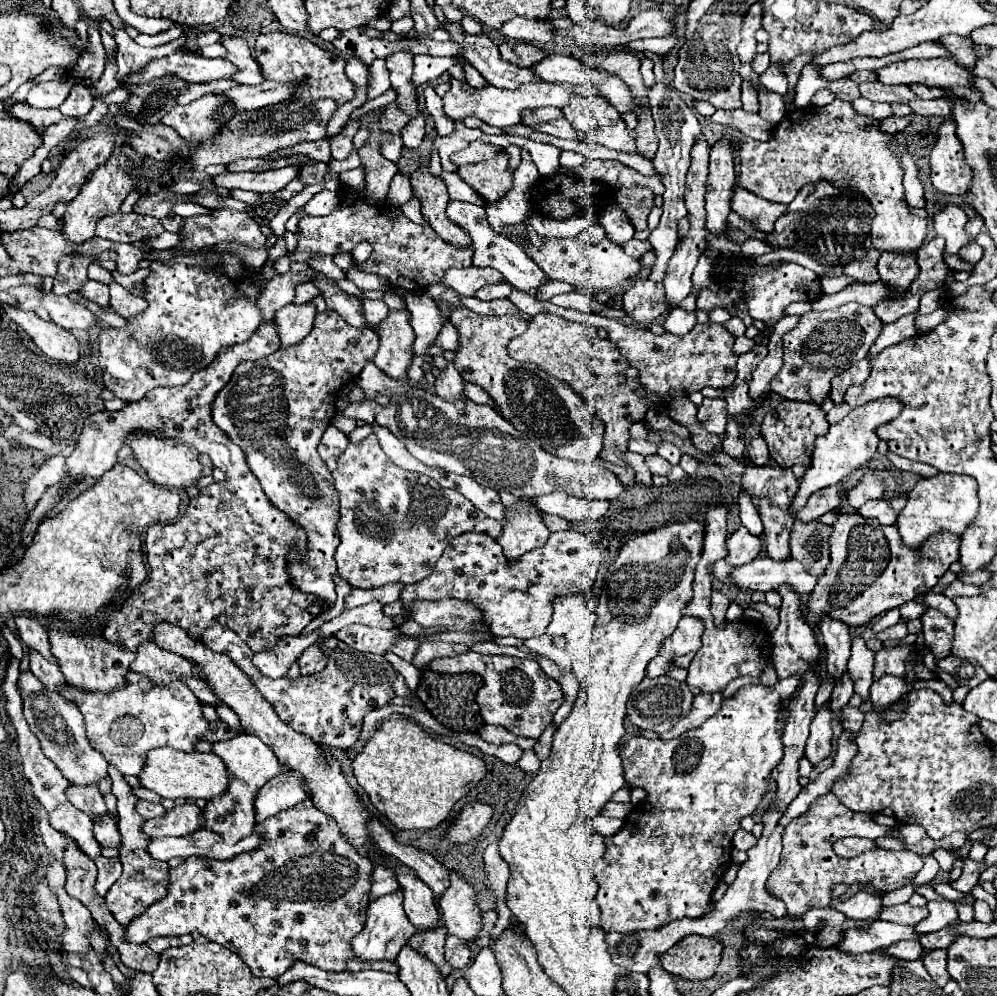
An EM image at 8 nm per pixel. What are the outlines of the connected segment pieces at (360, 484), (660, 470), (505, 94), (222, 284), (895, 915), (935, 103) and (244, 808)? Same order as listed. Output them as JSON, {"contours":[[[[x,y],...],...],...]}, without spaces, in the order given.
{"contours":[[[[376,434],[366,436],[360,444],[350,444],[338,458],[338,468],[332,470],[332,478],[334,490],[338,490],[340,498],[340,546],[336,548],[336,564],[340,576],[348,580],[348,584],[354,588],[382,588],[394,582],[420,582],[428,576],[428,572],[434,570],[438,558],[452,538],[464,532],[486,532],[492,538],[498,538],[502,532],[504,520],[496,522],[484,516],[484,512],[474,508],[474,504],[466,500],[460,492],[442,488],[436,480],[416,472],[408,472],[388,460],[376,440]]],[[[658,454],[648,456],[648,458],[646,458],[646,466],[652,470],[652,474],[668,474],[670,468],[672,468],[672,464],[670,464],[668,460],[660,458]]],[[[456,78],[450,80],[450,90],[446,92],[444,100],[444,112],[446,116],[450,116],[452,120],[464,120],[468,116],[478,116],[482,122],[496,126],[496,128],[506,128],[506,126],[514,126],[520,124],[522,114],[526,110],[538,110],[542,106],[554,106],[554,108],[564,108],[572,94],[580,94],[580,96],[600,96],[600,92],[596,92],[596,88],[592,88],[592,84],[580,84],[580,86],[570,86],[570,84],[548,84],[548,82],[528,82],[528,84],[520,84],[520,88],[514,90],[506,90],[506,88],[496,88],[496,86],[484,86],[484,88],[472,88]]],[[[220,206],[210,214],[184,218],[180,238],[182,242],[172,250],[184,252],[184,256],[152,262],[150,274],[142,280],[142,298],[148,302],[148,308],[126,318],[122,328],[100,330],[98,366],[102,380],[124,402],[140,400],[156,386],[188,382],[194,372],[206,368],[216,358],[222,346],[246,342],[260,326],[262,316],[256,306],[260,290],[256,288],[254,272],[236,252],[216,250],[222,242],[236,242],[254,250],[262,248],[266,236],[260,232],[260,226],[246,212]]],[[[908,902],[906,904],[898,904],[898,906],[888,906],[882,908],[880,918],[888,920],[888,922],[898,922],[898,924],[918,924],[928,916],[928,908],[914,908]]],[[[910,86],[904,94],[904,102],[912,108],[912,112],[920,114],[920,116],[942,116],[942,118],[952,118],[952,104],[954,100],[944,96],[944,98],[938,98],[938,100],[920,100],[912,92]]],[[[238,734],[232,740],[214,742],[212,754],[224,760],[224,766],[228,768],[230,786],[228,792],[224,792],[224,796],[216,796],[216,800],[208,800],[206,806],[202,808],[204,828],[220,834],[222,840],[242,840],[244,836],[252,834],[252,828],[256,824],[256,808],[254,808],[256,792],[270,778],[282,772],[280,762],[274,762],[274,752],[264,742],[260,742],[260,738],[252,734]]]]}

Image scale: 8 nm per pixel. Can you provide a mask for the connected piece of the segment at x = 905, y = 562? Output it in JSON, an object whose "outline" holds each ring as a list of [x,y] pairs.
{"outline":[[[840,512],[836,516],[828,544],[828,570],[818,578],[818,584],[806,602],[804,620],[808,620],[812,628],[820,624],[822,616],[840,618],[848,628],[866,626],[878,614],[898,608],[934,588],[950,564],[960,558],[960,536],[952,536],[952,532],[932,536],[932,540],[916,552],[902,542],[896,526],[884,526],[858,512]]]}

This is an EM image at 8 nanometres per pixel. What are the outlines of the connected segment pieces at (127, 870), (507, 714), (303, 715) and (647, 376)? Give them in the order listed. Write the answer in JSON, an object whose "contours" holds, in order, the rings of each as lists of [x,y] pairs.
{"contours":[[[[110,766],[108,776],[112,780],[112,794],[118,800],[118,816],[120,816],[118,830],[122,834],[118,858],[120,858],[124,870],[122,870],[122,876],[110,886],[104,900],[106,900],[106,906],[112,912],[112,916],[118,920],[118,924],[126,926],[134,916],[140,916],[144,910],[148,910],[150,904],[154,904],[156,900],[160,900],[168,894],[168,864],[160,862],[160,860],[152,860],[148,856],[148,852],[146,852],[148,836],[140,830],[140,826],[144,824],[144,818],[134,810],[134,804],[138,802],[138,798],[132,796],[130,786],[122,778],[122,774],[114,766]]],[[[464,652],[458,656],[434,658],[430,670],[440,674],[462,674],[472,672],[482,676],[484,686],[476,694],[480,716],[486,724],[504,726],[508,732],[524,738],[538,738],[544,728],[552,722],[554,712],[562,704],[564,696],[558,682],[546,676],[538,662],[528,658],[510,658],[510,656],[482,656],[476,652]]],[[[216,624],[204,630],[200,642],[212,652],[226,654],[236,666],[240,666],[240,670],[252,680],[252,684],[264,696],[264,700],[272,704],[280,720],[284,720],[296,732],[310,736],[318,746],[350,748],[360,736],[364,714],[378,706],[386,706],[394,698],[394,668],[384,660],[384,656],[356,652],[340,644],[340,640],[334,636],[316,642],[328,654],[328,666],[318,674],[300,676],[296,680],[288,676],[276,680],[260,676],[258,668],[252,664],[254,652],[236,632],[228,630],[226,626]]],[[[588,314],[588,322],[596,328],[604,328],[608,338],[620,348],[620,352],[630,360],[630,364],[640,372],[640,384],[660,396],[664,404],[678,400],[680,396],[688,396],[690,392],[698,392],[706,386],[712,388],[728,388],[736,378],[736,360],[732,352],[734,336],[722,324],[696,324],[688,334],[652,334],[648,328],[624,326],[618,320],[604,318],[600,314]]]]}

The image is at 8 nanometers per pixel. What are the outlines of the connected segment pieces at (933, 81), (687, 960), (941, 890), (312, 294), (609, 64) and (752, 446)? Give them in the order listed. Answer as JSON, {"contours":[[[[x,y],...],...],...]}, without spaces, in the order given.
{"contours":[[[[928,58],[928,60],[900,60],[894,64],[888,64],[884,68],[876,70],[876,76],[882,84],[914,84],[914,82],[922,82],[928,86],[936,86],[936,88],[944,88],[946,92],[954,92],[956,96],[964,96],[966,100],[972,102],[980,102],[980,94],[976,90],[972,90],[968,86],[970,82],[970,74],[966,70],[962,70],[960,66],[956,66],[956,62],[952,58]]],[[[688,936],[668,952],[660,954],[660,964],[682,978],[706,980],[714,976],[722,958],[722,948],[722,942],[716,938]]],[[[932,884],[932,888],[934,888],[936,894],[940,894],[946,900],[952,900],[952,902],[956,902],[956,900],[960,900],[960,898],[966,896],[966,894],[958,892],[958,890],[954,890],[950,884]]],[[[310,282],[310,290],[306,288],[306,286],[298,286],[296,288],[296,304],[302,304],[302,302],[308,302],[308,300],[312,300],[312,298],[316,298],[316,296],[320,296],[320,288],[316,288],[312,282]]],[[[618,50],[616,54],[584,54],[580,60],[582,64],[586,64],[586,68],[596,68],[596,70],[604,70],[620,76],[620,80],[626,80],[626,86],[630,88],[636,104],[640,106],[648,104],[648,98],[646,98],[648,88],[642,82],[640,58],[636,54]]],[[[760,436],[750,440],[750,444],[748,444],[748,458],[754,464],[758,464],[758,466],[766,466],[770,462],[770,452],[766,448],[766,442]]]]}

